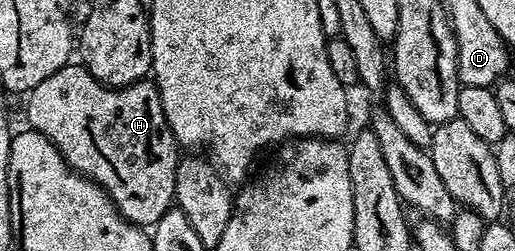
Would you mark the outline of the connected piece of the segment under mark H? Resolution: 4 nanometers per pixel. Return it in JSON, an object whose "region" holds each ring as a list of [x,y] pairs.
{"region":[[[69,63],[61,67],[61,71],[49,75],[45,83],[37,83],[37,87],[26,94],[25,101],[26,124],[48,137],[76,173],[96,181],[110,195],[111,202],[124,219],[140,227],[154,227],[161,215],[172,208],[181,146],[165,119],[161,95],[154,80],[144,79],[123,89],[113,89],[93,79],[82,63]]]}

